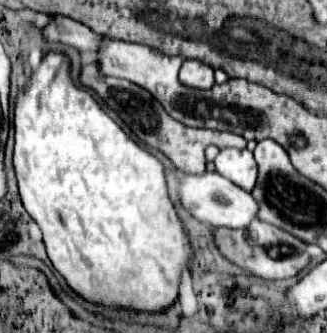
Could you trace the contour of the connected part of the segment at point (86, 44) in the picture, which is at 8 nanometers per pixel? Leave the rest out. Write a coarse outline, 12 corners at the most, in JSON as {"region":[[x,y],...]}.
{"region":[[68,16],[42,28],[48,42],[96,52],[100,34]]}

